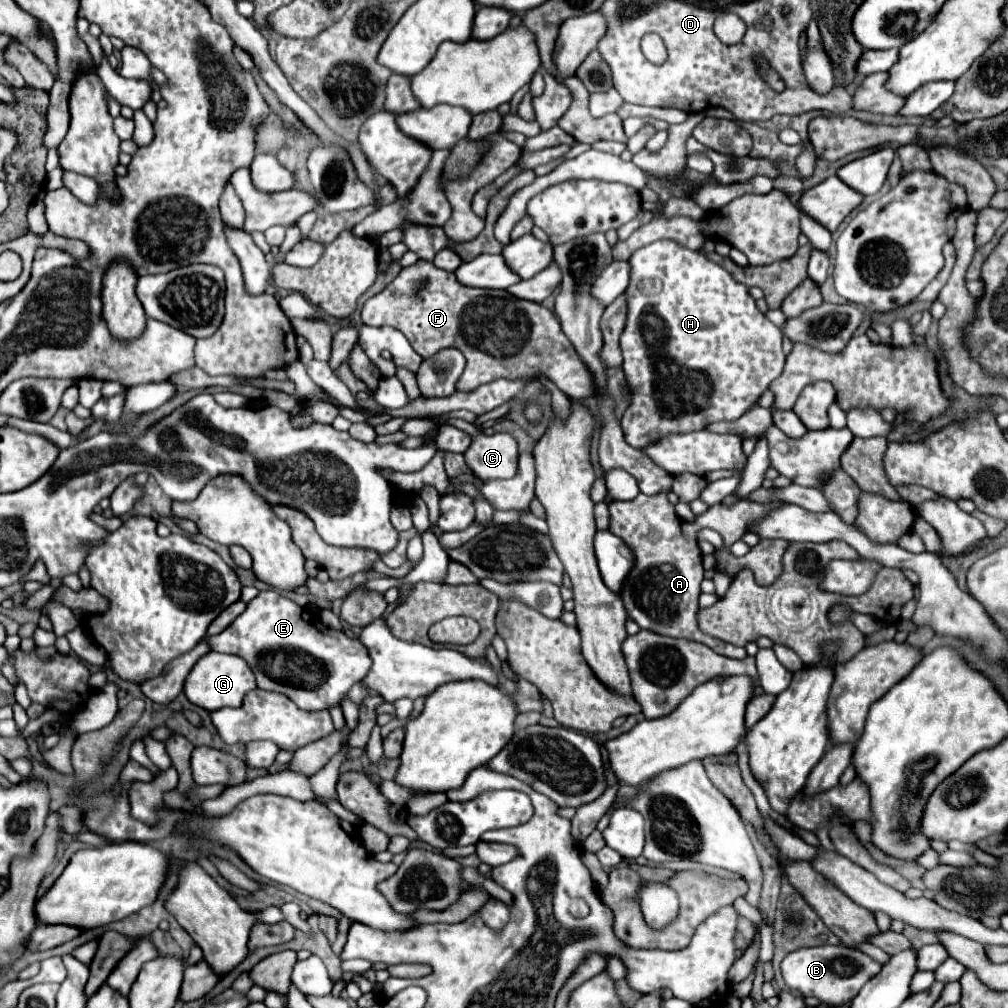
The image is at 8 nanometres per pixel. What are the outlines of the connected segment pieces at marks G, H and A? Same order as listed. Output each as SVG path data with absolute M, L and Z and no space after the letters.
M219 651L205 653L195 663L195 667L191 669L185 681L187 699L193 705L203 707L207 711L215 711L221 707L239 707L245 693L251 689L255 689L255 675L249 669L247 661L243 661L239 655L229 655L229 653L219 653Z
M661 239L661 241L655 241L647 247L635 251L631 255L629 263L631 263L633 271L631 271L631 287L627 287L627 291L625 291L627 301L629 301L629 313L627 313L627 327L621 335L621 351L623 351L623 359L625 359L623 361L623 373L625 373L627 383L631 385L633 399L631 399L631 405L627 407L627 411L623 413L623 419L621 419L621 429L623 429L625 441L635 449L645 449L651 443L655 443L657 439L667 437L671 433L701 431L715 421L735 421L735 419L739 419L743 413L747 413L757 403L761 393L783 371L785 357L783 357L783 349L781 349L781 339L783 339L781 329L777 325L773 325L757 309L757 303L749 293L749 287L745 287L743 283L733 279L731 273L727 273L719 263L713 263L711 259L707 259L701 251L693 251L689 247L683 247L681 243L677 243L673 239Z
M661 491L657 495L639 493L631 501L613 501L608 505L610 525L609 530L621 537L635 555L635 565L623 583L623 605L627 615L641 627L659 635L683 637L691 641L699 641L711 647L715 653L743 659L747 651L743 647L735 647L721 639L703 635L697 627L695 613L699 611L697 599L701 595L701 581L704 580L704 567L701 551L697 547L697 531L711 528L719 532L725 547L730 547L745 533L743 527L751 523L751 519L761 519L769 511L780 507L783 503L761 505L750 501L739 501L733 507L713 505L705 513L701 513L693 523L683 521L675 513L675 505L667 499L669 491Z

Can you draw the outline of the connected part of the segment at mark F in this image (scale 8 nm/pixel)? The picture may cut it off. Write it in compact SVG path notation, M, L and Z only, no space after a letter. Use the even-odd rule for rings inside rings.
M419 259L417 263L403 267L401 273L375 297L371 297L363 305L363 323L367 325L389 325L399 329L411 343L411 347L423 357L431 357L437 351L445 347L459 349L465 359L467 367L463 375L457 381L457 391L471 391L483 383L489 383L499 377L511 377L517 379L521 375L539 377L541 373L547 375L563 393L577 397L577 399L589 399L599 393L597 383L593 383L593 371L589 371L587 363L579 357L573 343L567 339L567 335L561 331L561 325L553 311L545 309L539 303L523 301L507 291L497 289L473 289L461 285L453 273L447 273L443 269L437 269L433 263Z

